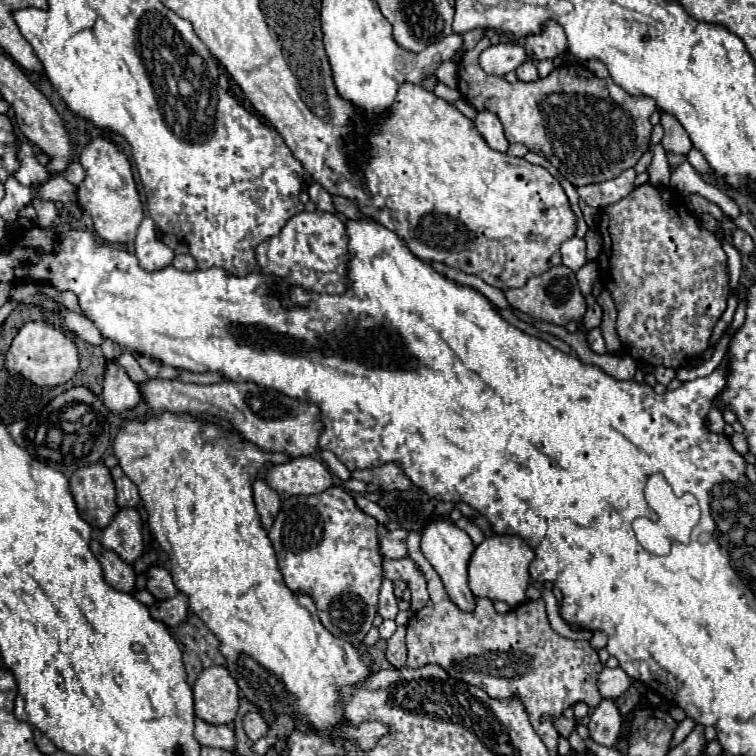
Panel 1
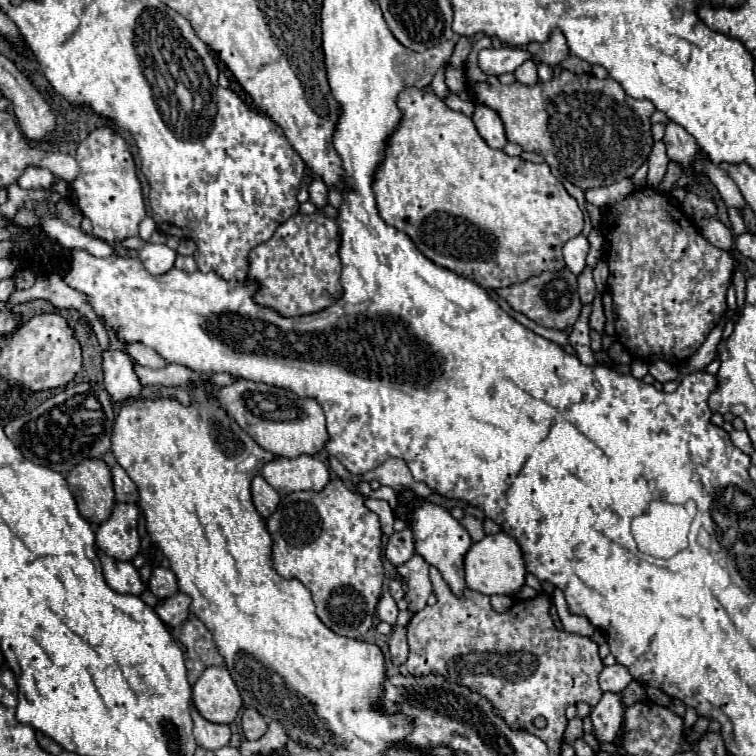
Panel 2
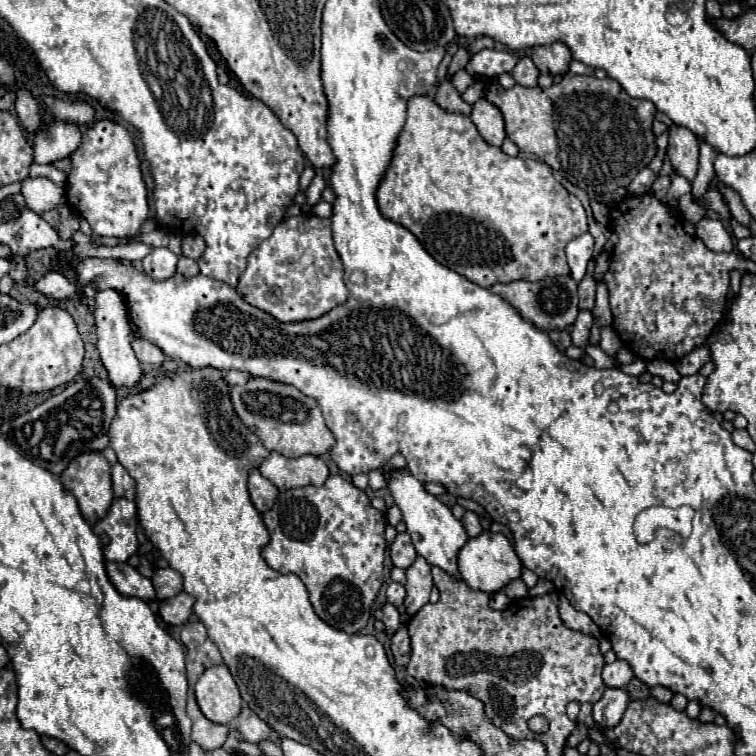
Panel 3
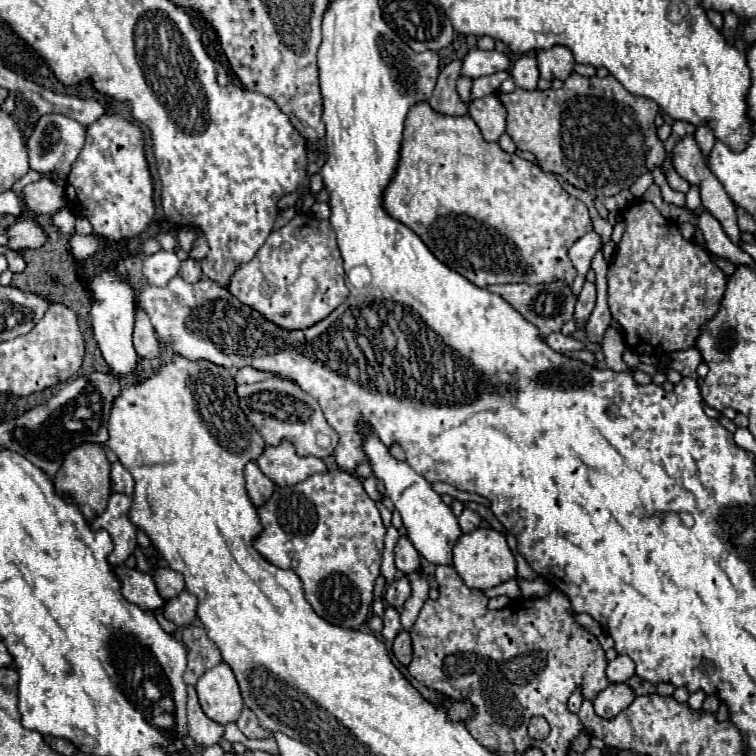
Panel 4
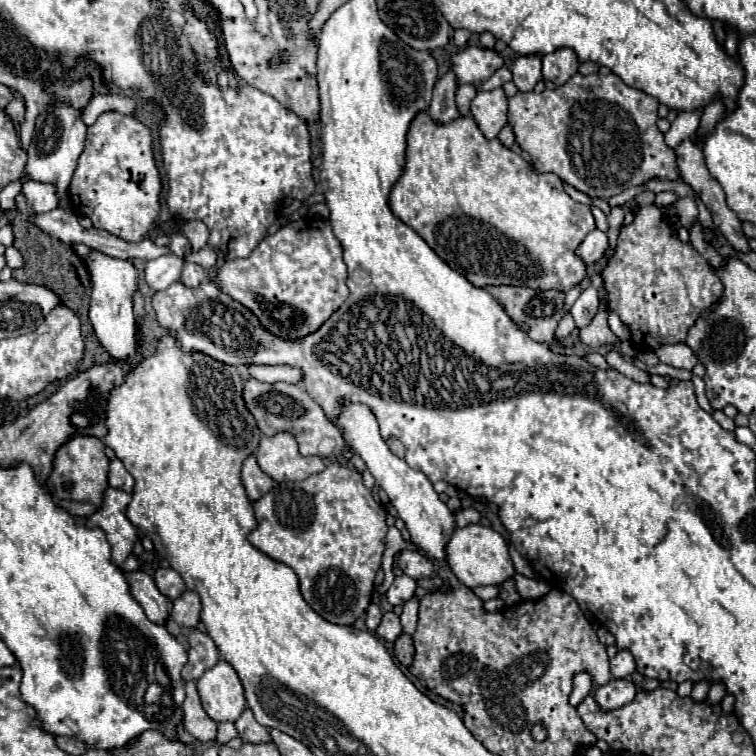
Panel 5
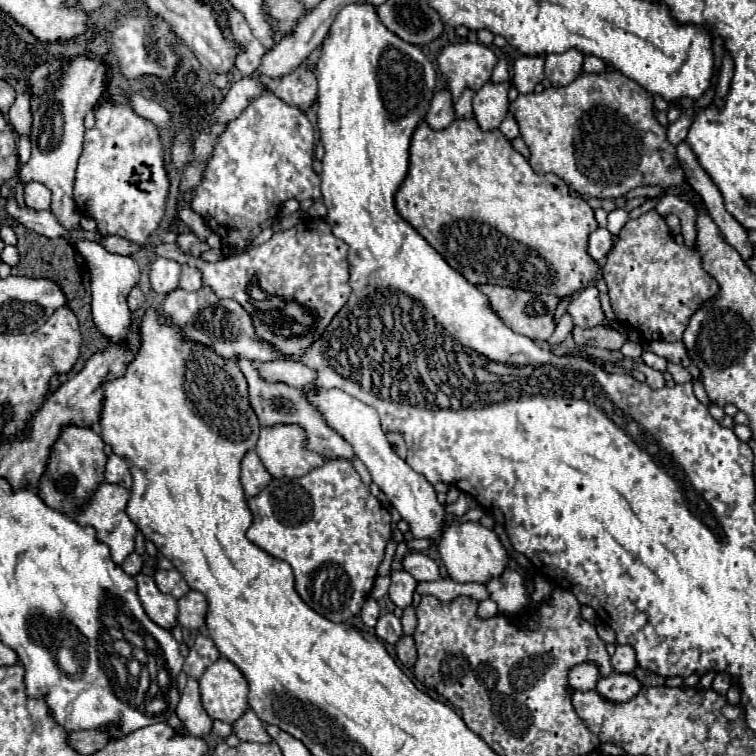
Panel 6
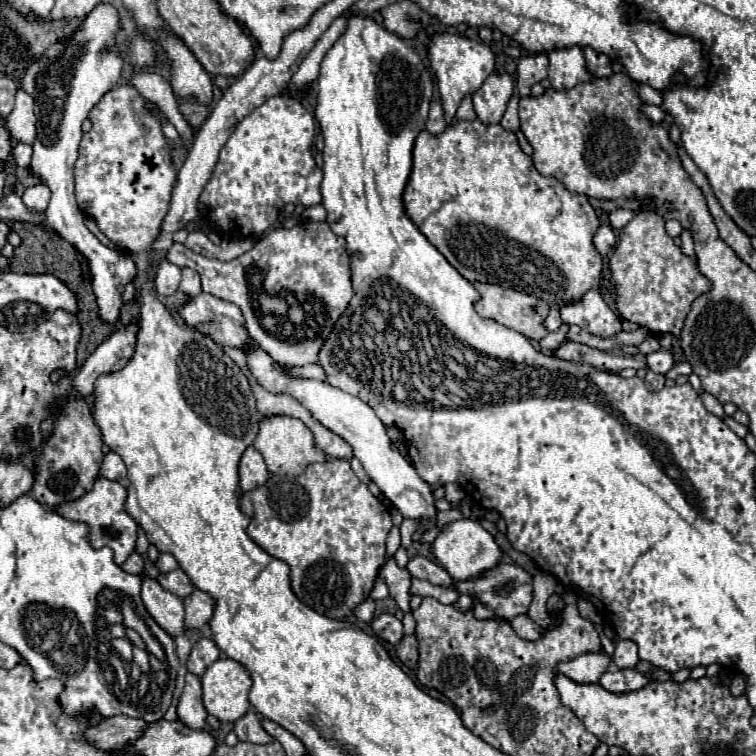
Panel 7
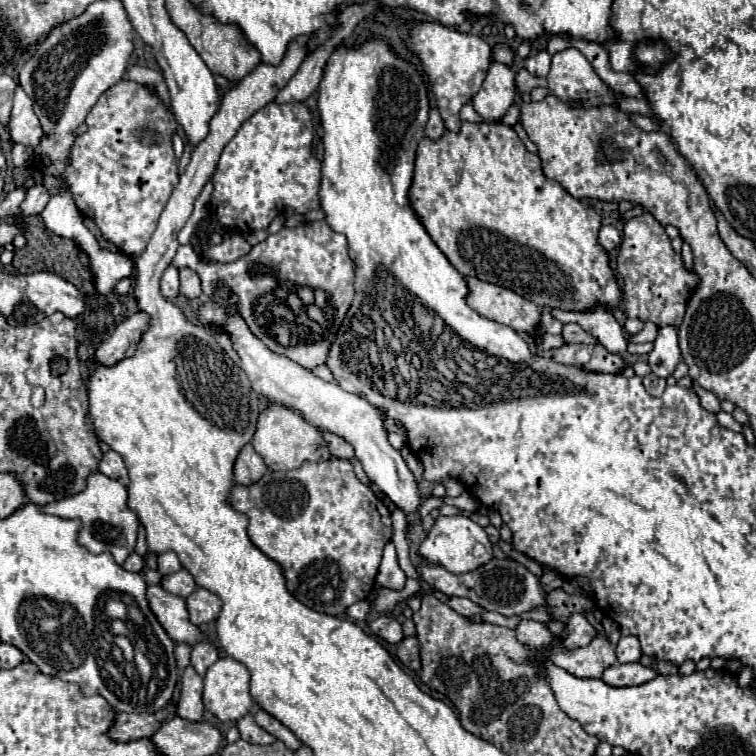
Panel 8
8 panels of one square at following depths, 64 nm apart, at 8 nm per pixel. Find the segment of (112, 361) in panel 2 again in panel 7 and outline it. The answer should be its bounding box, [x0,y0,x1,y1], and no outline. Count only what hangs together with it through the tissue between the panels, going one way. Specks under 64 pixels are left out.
[22,4,136,328]

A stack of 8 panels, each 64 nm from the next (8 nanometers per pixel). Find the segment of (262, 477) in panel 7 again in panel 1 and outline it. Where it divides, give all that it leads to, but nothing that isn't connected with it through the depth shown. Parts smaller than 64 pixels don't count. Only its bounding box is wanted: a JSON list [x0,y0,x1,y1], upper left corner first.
[254,480,280,530]

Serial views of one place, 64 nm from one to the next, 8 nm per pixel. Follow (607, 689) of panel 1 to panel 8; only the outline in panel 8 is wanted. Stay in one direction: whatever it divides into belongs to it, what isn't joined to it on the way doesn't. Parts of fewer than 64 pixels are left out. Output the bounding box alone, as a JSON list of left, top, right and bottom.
[616,636,642,664]

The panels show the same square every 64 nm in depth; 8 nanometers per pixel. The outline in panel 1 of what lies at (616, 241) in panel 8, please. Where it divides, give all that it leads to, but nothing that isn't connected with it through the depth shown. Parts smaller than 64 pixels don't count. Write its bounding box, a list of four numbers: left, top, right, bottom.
[560,238,588,272]

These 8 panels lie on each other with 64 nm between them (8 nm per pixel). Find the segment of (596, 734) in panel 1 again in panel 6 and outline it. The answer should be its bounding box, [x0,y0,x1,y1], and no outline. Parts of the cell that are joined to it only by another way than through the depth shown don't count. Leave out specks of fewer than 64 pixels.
[596,674,640,704]

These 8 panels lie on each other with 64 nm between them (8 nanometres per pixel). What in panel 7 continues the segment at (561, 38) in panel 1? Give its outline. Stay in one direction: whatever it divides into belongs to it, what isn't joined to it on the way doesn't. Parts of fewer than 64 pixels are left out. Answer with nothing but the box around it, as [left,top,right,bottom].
[548,46,592,90]

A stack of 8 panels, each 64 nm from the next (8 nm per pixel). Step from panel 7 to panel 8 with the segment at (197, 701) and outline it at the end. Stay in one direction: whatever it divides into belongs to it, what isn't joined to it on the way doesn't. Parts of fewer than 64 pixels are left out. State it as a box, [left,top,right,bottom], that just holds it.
[176,666,202,722]

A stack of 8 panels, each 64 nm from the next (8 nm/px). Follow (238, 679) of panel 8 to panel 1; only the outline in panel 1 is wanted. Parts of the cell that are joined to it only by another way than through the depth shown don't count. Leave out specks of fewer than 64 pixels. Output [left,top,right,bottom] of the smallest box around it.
[194,666,238,724]

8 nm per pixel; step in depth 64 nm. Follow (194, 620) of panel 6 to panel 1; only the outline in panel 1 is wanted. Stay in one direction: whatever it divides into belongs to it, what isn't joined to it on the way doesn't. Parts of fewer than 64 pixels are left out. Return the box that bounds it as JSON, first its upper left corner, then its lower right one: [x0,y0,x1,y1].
[150,592,188,628]

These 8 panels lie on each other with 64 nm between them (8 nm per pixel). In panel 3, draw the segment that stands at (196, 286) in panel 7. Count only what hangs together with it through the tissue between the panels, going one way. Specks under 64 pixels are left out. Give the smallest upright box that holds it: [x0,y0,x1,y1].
[178,256,200,278]

